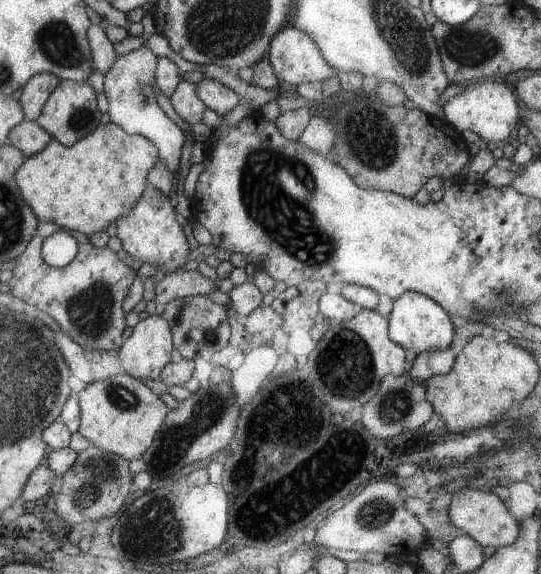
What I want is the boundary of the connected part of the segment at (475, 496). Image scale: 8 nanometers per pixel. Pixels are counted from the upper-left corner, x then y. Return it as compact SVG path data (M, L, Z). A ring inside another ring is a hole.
M463 488L452 494L453 497L448 507L448 520L462 530L463 535L476 540L482 547L507 546L514 543L518 537L518 526L513 514L508 514L502 506L498 496L490 492L478 491L477 489Z

